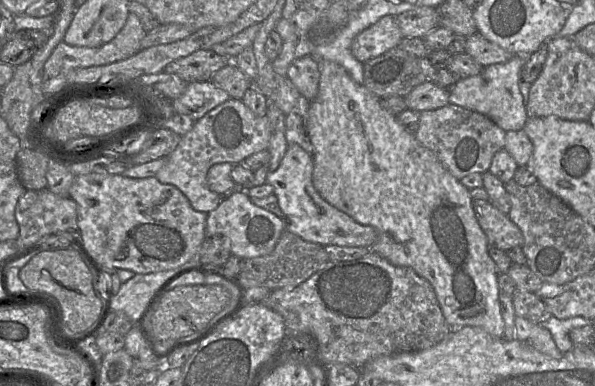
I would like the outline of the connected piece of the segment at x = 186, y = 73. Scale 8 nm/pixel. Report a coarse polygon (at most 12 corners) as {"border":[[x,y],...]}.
{"border":[[198,50],[169,63],[164,72],[186,83],[210,80],[231,61]]}

